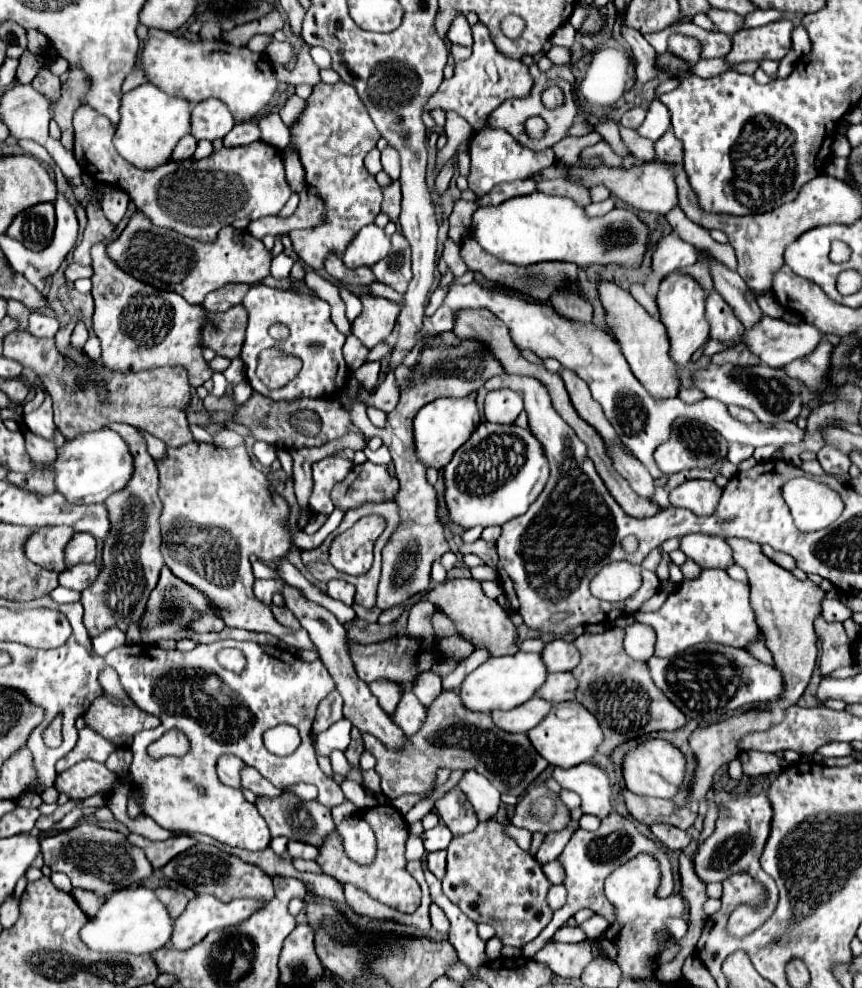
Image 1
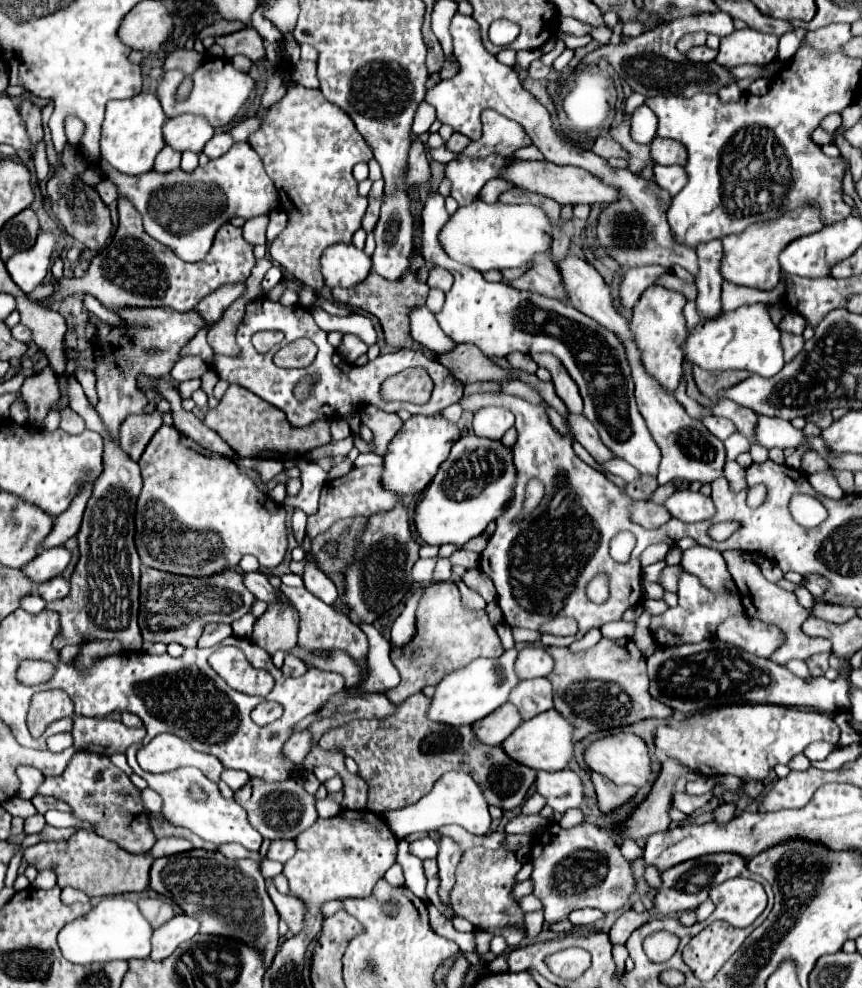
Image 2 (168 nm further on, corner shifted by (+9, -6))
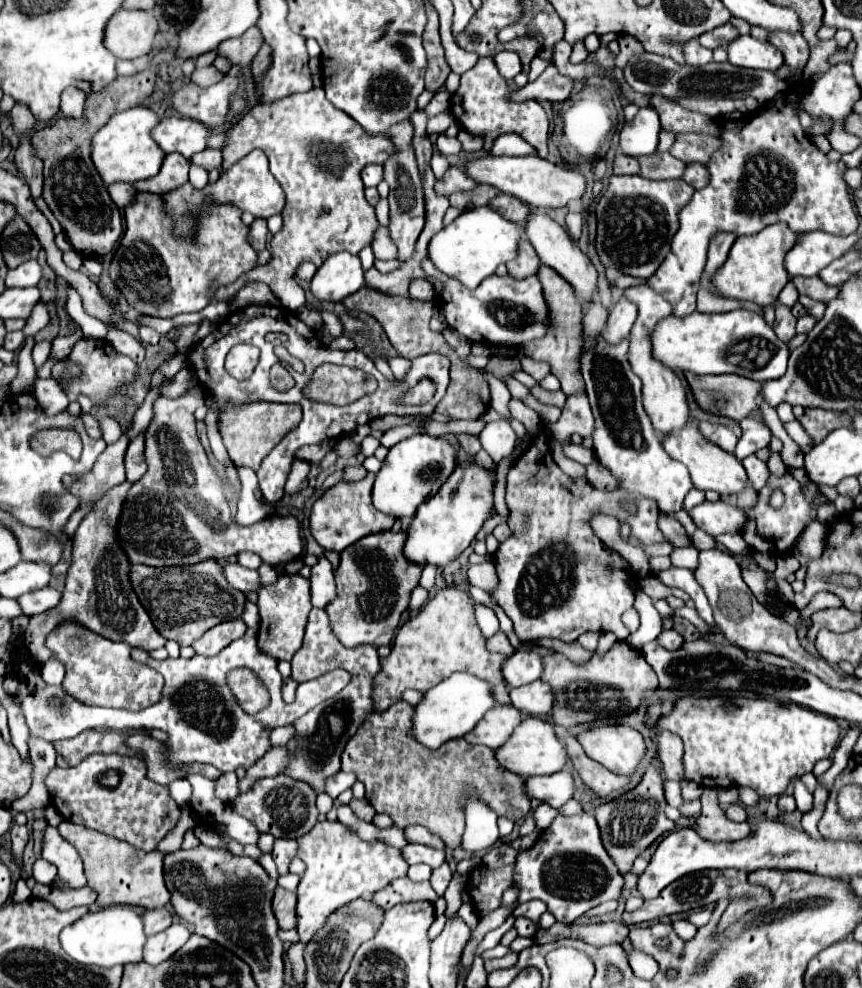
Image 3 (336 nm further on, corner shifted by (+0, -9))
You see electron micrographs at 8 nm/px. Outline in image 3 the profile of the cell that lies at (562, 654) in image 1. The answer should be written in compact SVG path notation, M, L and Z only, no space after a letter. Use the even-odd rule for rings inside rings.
M518 648L502 664L502 676L506 686L516 688L538 680L542 674L542 656L536 650Z

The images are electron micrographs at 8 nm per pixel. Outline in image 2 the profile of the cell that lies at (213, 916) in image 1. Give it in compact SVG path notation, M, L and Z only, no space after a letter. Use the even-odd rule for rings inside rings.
M185 913L177 915L175 919L167 921L163 927L155 929L155 935L151 939L153 951L151 959L161 961L167 959L181 943L193 939L199 933L199 921L195 917L189 917Z

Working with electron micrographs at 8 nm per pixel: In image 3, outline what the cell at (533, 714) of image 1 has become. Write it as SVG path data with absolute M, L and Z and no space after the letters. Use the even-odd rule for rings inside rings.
M494 706L484 714L484 718L480 718L476 728L464 736L464 740L496 750L506 742L506 738L522 722L522 718L522 712L514 706Z

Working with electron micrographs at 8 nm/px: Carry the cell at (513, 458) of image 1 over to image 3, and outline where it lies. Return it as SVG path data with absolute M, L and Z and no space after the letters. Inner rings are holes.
M474 462L458 464L448 482L438 490L438 494L424 502L412 518L404 542L406 560L422 568L428 564L440 568L454 562L468 548L468 544L476 538L478 530L486 522L494 504L494 482L494 474L482 470Z

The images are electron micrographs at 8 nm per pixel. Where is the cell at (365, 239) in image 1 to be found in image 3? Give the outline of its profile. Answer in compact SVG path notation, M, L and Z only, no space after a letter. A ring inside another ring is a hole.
M332 254L310 280L310 292L320 302L340 302L364 286L364 270L358 256Z

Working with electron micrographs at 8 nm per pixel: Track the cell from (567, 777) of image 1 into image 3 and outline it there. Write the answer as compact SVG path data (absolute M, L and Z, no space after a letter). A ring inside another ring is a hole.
M560 770L548 776L532 776L524 780L524 792L530 798L546 802L554 808L560 808L566 800L572 798L574 782L568 770Z

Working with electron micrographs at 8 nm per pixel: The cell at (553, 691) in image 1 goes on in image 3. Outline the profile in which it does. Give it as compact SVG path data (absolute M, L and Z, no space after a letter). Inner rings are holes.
M540 680L520 686L520 688L512 688L510 698L512 698L514 708L518 708L520 712L530 714L530 716L550 714L552 700L554 700L550 686Z

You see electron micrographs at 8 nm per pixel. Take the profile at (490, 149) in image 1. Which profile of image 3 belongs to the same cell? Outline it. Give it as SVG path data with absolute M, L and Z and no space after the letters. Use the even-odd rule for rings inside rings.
M450 166L448 172L436 182L434 190L436 190L436 194L440 194L440 196L450 196L450 194L454 194L454 192L472 190L474 186L478 186L478 184L472 182L472 180L464 174L464 170L462 170L460 166Z

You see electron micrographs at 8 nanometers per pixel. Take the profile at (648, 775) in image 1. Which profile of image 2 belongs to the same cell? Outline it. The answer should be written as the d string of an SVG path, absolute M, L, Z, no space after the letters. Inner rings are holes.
M619 733L619 735L609 735L605 739L595 741L587 751L585 751L585 761L587 765L605 775L607 779L611 779L615 785L635 785L635 787L643 787L647 785L647 779L653 771L651 767L651 759L649 759L649 749L645 745L645 741L637 735L629 735L629 733Z

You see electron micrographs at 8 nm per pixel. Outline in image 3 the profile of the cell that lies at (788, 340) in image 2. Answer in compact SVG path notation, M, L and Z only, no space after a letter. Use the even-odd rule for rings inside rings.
M774 304L774 312L776 312L774 332L776 332L776 336L778 336L780 340L788 342L788 340L796 334L796 330L794 330L794 326L796 326L796 318L792 316L790 308L784 306L784 304Z

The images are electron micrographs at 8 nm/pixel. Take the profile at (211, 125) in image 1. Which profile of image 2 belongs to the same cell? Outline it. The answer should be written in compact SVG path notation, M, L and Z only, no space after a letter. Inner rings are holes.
M183 113L173 117L163 127L163 137L167 145L175 147L177 151L195 151L201 153L205 143L215 135L215 129L203 115Z

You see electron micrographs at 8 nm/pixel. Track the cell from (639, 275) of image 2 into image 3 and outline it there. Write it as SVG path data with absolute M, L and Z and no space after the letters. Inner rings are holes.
M620 298L618 304L610 310L606 328L604 328L604 340L608 344L618 344L630 334L630 328L636 320L636 306L632 302L626 302L626 298Z

